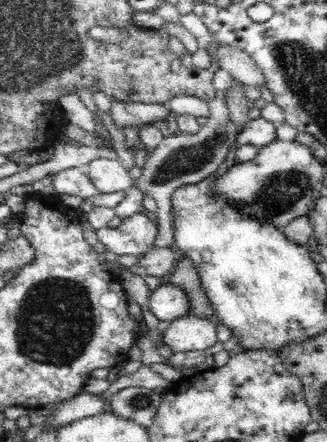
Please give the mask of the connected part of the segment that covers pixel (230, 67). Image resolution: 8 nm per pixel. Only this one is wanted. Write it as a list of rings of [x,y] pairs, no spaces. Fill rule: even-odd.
[[[218,43],[219,48],[215,51],[220,69],[230,73],[235,80],[248,86],[265,86],[264,73],[257,68],[256,62],[245,54],[244,51],[222,45]]]

